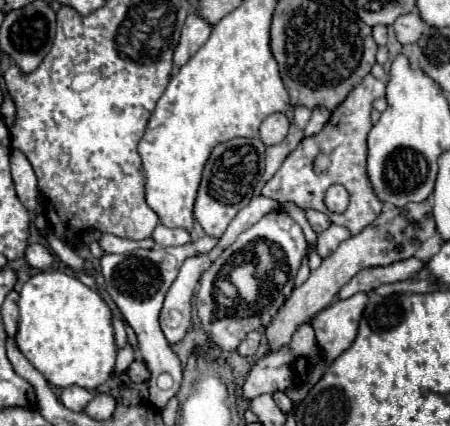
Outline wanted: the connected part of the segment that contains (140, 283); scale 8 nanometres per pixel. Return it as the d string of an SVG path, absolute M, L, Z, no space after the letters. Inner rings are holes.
M204 236L198 242L188 242L184 246L172 246L172 248L154 246L150 250L134 250L130 254L106 254L100 260L100 268L102 268L100 272L106 280L106 290L108 290L110 298L114 300L114 304L124 314L124 318L128 320L128 324L134 328L134 332L138 336L140 354L146 362L148 370L152 372L148 388L150 388L150 402L154 402L156 408L164 408L166 402L178 392L180 382L182 382L182 362L172 352L168 340L164 338L164 334L160 330L160 324L158 324L158 314L160 314L164 296L166 296L168 288L172 286L172 282L176 280L180 264L190 256L208 254L214 246L216 246L216 240L210 236ZM160 374L168 374L172 378L170 388L164 390L158 386Z

